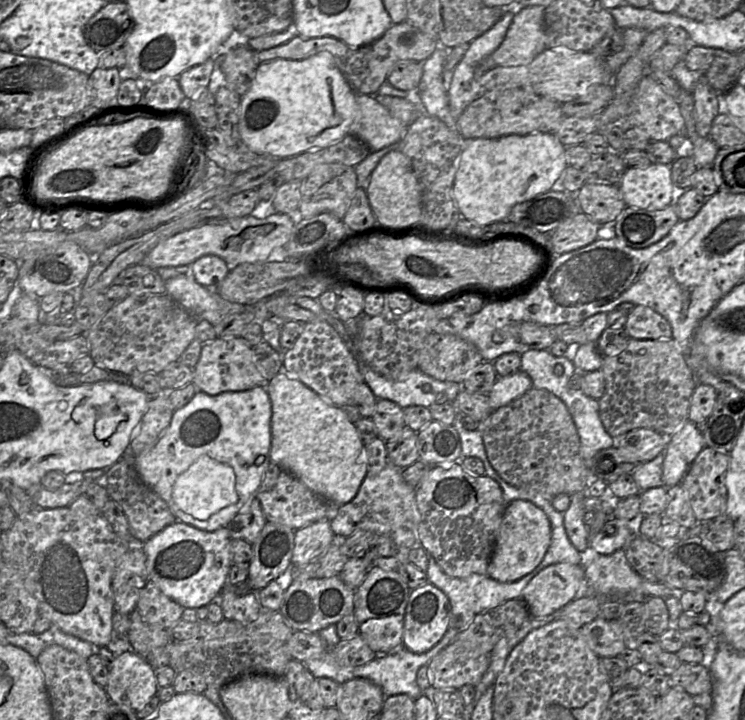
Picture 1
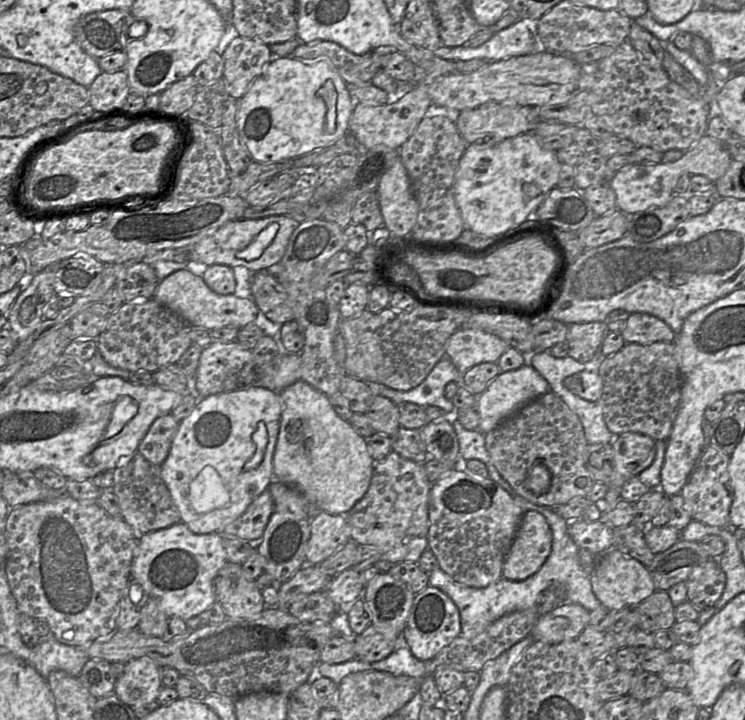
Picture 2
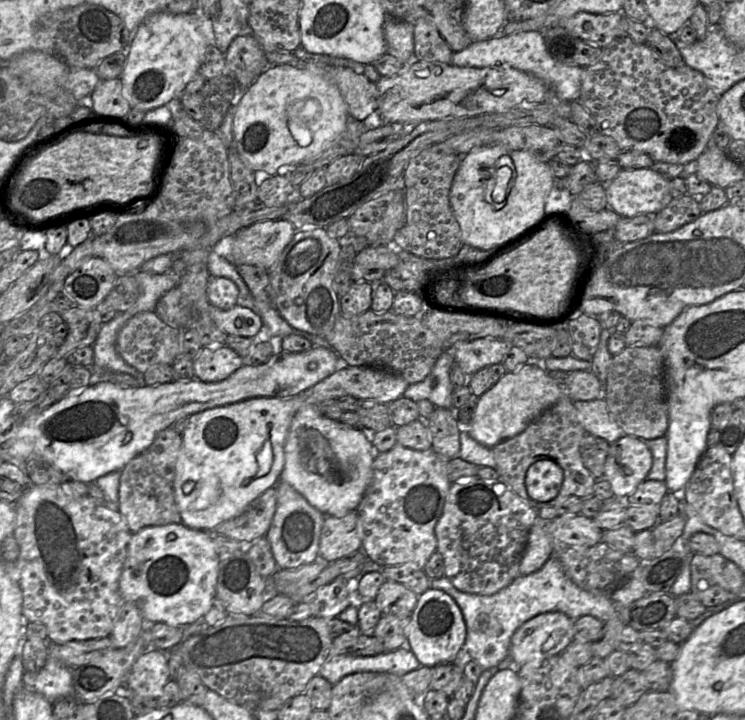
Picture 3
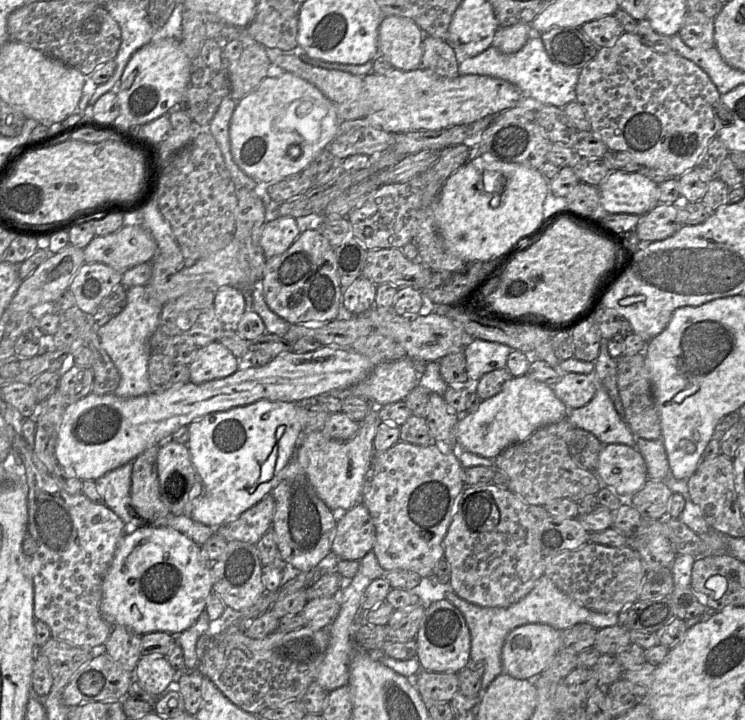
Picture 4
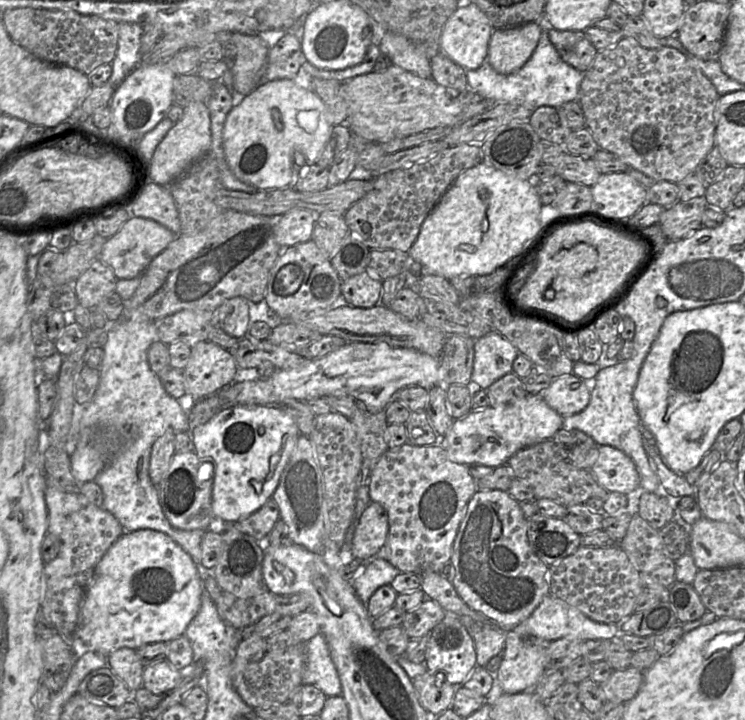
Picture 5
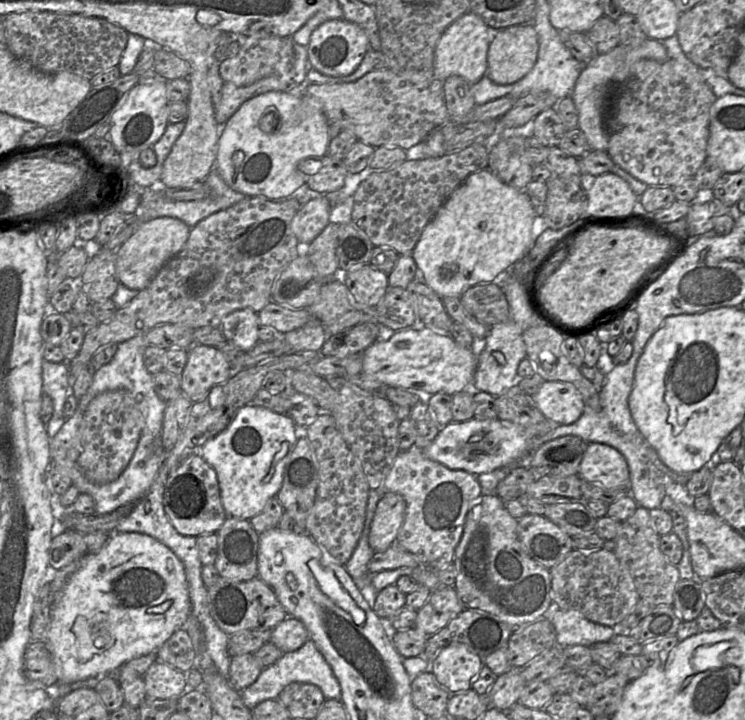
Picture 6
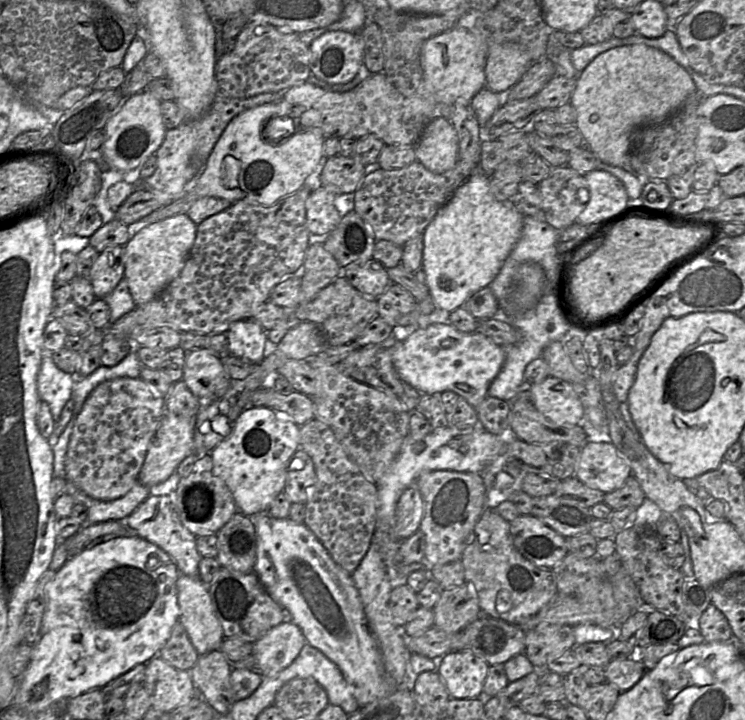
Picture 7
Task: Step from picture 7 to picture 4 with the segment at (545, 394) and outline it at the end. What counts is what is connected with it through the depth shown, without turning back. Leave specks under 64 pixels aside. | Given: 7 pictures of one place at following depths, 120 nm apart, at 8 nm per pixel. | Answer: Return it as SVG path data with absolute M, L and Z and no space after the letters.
M562 373L562 378L553 386L553 390L569 409L587 405L597 392L591 376L577 373Z

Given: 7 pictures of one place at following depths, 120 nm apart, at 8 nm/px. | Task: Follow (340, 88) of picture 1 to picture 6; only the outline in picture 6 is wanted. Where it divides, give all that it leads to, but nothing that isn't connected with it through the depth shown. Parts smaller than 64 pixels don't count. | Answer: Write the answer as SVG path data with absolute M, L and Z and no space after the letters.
M268 91L245 101L224 125L218 140L216 167L224 182L233 190L247 197L264 196L282 200L307 182L307 175L315 173L317 162L327 155L329 121L321 110L321 104L311 95L295 95L290 92Z

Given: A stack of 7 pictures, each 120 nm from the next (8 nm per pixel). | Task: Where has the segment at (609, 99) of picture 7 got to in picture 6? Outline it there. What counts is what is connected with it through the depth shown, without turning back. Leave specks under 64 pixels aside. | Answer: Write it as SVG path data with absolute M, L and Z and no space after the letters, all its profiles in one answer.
M647 38L640 46L619 45L606 54L597 54L584 66L570 97L579 112L578 128L585 134L591 150L607 152L608 130L605 101L608 91L612 85L620 86L623 84L628 79L629 67L641 59L663 62L669 57L662 42Z

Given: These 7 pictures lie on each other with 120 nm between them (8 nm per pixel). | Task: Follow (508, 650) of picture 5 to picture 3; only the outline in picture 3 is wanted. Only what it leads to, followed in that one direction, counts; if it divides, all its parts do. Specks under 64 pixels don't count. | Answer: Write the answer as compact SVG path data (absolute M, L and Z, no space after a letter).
M562 612L539 614L513 634L509 657L517 668L560 654L573 640L574 621Z

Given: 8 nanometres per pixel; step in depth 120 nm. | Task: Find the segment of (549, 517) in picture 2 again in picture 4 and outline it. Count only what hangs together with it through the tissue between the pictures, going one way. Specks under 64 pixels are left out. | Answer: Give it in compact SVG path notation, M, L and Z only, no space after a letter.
M543 575L538 579L534 588L517 603L500 607L481 607L460 598L450 587L446 593L446 600L451 602L463 615L471 636L470 660L485 661L485 671L482 676L482 686L479 694L484 695L489 685L502 671L502 647L507 635L515 628L531 624L542 623L563 631L579 623L587 623L597 630L618 624L616 613L598 613L585 608L572 598L561 592L555 584Z

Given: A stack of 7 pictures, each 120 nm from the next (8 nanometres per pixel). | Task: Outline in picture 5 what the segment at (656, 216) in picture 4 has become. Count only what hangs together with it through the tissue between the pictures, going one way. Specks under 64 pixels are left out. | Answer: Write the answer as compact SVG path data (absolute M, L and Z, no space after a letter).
M704 197L689 202L677 201L665 207L658 225L668 240L680 240L701 227L701 219L708 207Z

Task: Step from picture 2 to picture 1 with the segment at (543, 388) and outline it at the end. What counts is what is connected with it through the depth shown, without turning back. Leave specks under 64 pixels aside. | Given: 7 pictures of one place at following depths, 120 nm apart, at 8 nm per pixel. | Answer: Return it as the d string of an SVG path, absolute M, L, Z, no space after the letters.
M523 371L498 377L488 393L492 410L508 405L533 388L531 378Z

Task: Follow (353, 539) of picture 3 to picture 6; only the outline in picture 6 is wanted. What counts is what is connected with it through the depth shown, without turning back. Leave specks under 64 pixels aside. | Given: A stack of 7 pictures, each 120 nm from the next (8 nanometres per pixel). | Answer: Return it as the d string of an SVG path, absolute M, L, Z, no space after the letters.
M387 492L380 499L369 532L369 545L375 552L386 551L395 543L405 509L405 499L398 493Z

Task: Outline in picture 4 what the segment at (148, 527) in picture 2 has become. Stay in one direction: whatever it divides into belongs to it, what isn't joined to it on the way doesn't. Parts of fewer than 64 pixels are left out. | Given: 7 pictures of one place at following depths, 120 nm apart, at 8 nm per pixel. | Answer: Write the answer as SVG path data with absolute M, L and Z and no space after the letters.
M160 444L153 445L132 462L131 506L136 516L146 524L163 524L171 514L159 493L157 458Z

